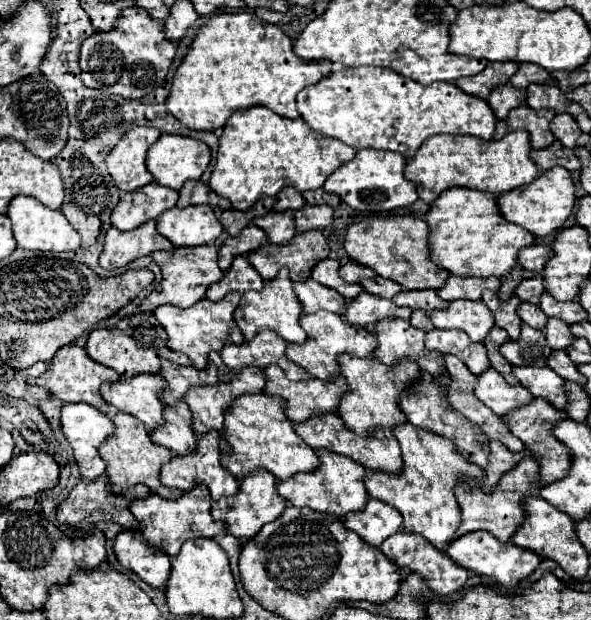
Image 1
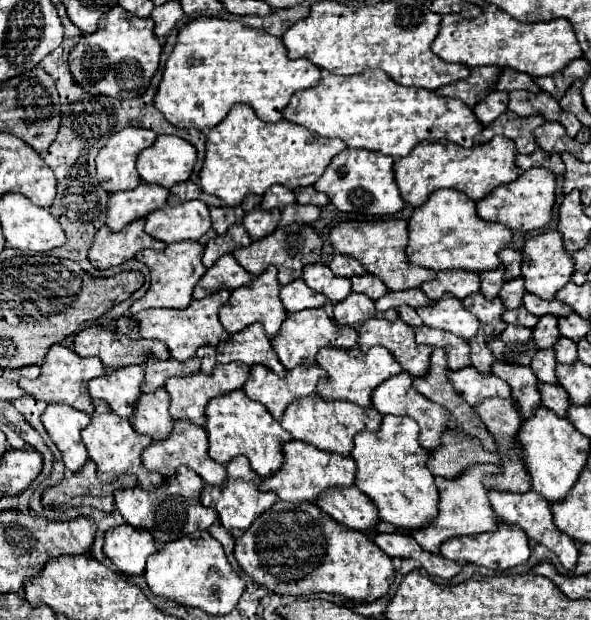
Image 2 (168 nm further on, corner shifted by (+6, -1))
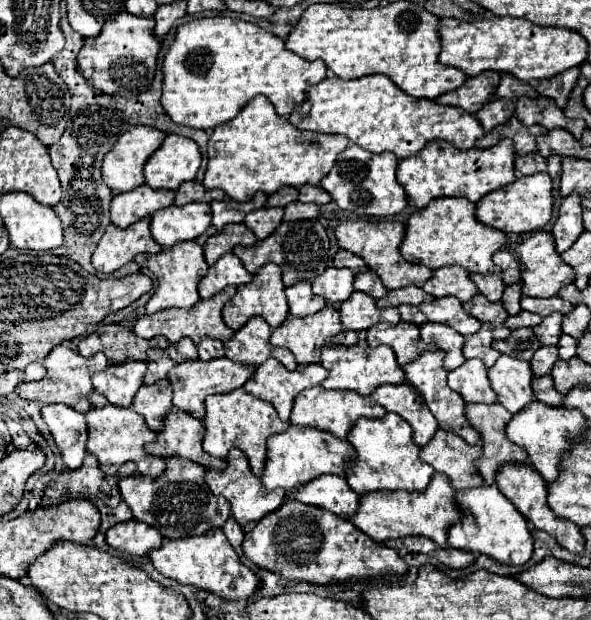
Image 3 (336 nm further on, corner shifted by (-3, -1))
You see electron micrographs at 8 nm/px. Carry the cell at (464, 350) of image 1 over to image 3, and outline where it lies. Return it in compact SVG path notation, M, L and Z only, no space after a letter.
M425 322L419 326L419 334L421 334L421 340L425 344L433 344L435 348L443 350L445 352L445 358L443 358L443 368L449 372L449 370L455 370L457 366L461 366L465 362L463 354L461 354L461 346L463 346L463 336L459 336L459 332L455 332L453 328L447 328L443 324L431 324L431 322Z

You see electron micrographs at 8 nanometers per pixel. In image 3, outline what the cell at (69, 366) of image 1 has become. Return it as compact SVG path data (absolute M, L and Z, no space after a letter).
M55 346L47 358L43 360L43 366L47 370L47 376L39 382L27 382L27 384L19 384L17 386L17 394L25 400L35 400L41 404L67 404L71 408L75 408L77 412L89 412L91 404L89 404L89 394L93 392L91 388L91 376L95 372L103 372L109 368L107 358L99 352L91 358L83 358L81 354L73 352L67 346Z

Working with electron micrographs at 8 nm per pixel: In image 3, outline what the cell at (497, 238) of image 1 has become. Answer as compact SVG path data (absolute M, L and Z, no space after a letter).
M443 198L433 200L427 208L415 210L407 224L405 224L405 236L399 246L399 252L405 260L415 264L425 264L431 270L437 270L447 264L463 266L467 272L479 272L479 274L491 274L493 272L493 260L491 256L503 248L505 234L481 224L475 218L475 204L463 198Z

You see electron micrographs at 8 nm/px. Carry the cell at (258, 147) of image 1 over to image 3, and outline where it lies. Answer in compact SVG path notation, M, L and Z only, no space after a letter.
M255 96L237 116L213 130L207 146L207 172L203 184L207 188L221 188L237 202L249 202L257 190L265 194L277 192L281 186L299 188L303 184L319 184L337 154L349 146L341 134L315 134L297 130L287 118L277 116L275 108L265 96Z

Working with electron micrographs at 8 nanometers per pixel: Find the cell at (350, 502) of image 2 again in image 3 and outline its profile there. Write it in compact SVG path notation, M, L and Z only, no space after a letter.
M319 476L299 488L291 488L291 492L287 490L287 498L303 504L315 504L345 518L351 518L359 506L357 494L349 488L343 476Z

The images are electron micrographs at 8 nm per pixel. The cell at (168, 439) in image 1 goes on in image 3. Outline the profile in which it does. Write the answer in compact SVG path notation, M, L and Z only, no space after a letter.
M157 380L151 386L141 386L133 398L131 408L145 416L151 430L159 430L163 426L165 414L171 410L171 384L167 380Z

